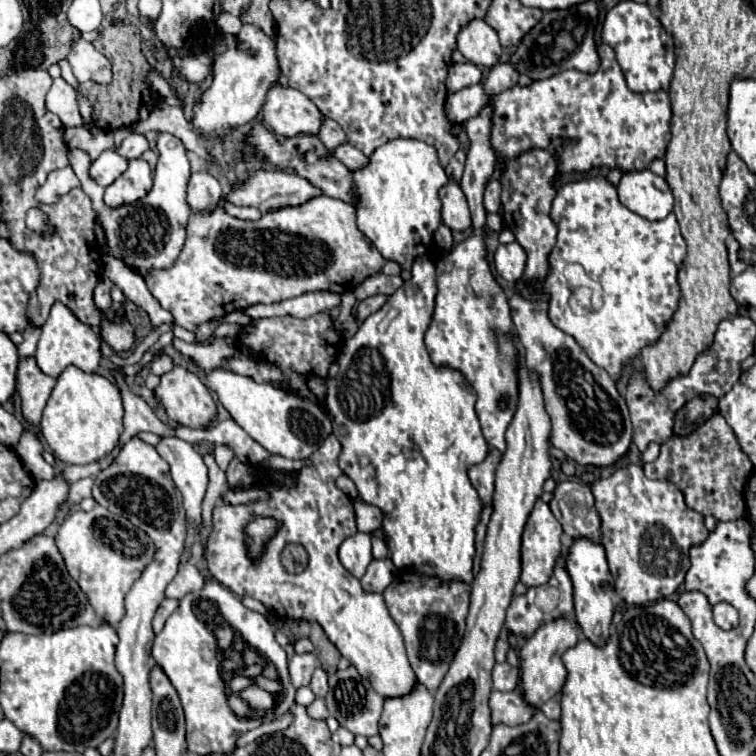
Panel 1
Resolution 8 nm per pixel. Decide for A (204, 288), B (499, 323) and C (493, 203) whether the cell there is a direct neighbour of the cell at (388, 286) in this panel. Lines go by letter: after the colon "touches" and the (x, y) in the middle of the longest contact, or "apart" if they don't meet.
A: touches (366, 278)
B: apart
C: apart

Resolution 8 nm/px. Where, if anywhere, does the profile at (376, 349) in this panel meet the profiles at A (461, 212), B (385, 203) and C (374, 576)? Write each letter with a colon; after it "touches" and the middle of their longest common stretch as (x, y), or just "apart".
A: apart
B: touches (417, 258)
C: touches (392, 563)

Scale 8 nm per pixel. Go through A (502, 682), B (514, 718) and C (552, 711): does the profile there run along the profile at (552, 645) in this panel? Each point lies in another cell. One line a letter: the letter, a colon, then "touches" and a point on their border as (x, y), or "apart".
A: touches (519, 677)
B: touches (527, 699)
C: touches (549, 698)

